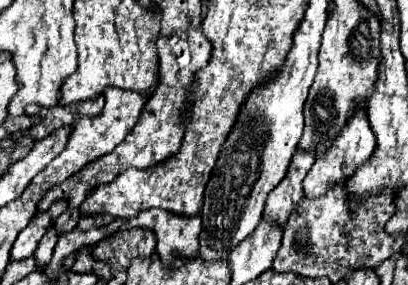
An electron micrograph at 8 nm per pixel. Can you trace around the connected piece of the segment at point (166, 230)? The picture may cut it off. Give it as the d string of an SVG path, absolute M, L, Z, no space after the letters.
M150 208L130 218L120 230L148 228L156 234L156 252L164 262L172 260L172 252L180 252L184 258L198 256L198 234L202 230L200 216L178 216L162 208Z

